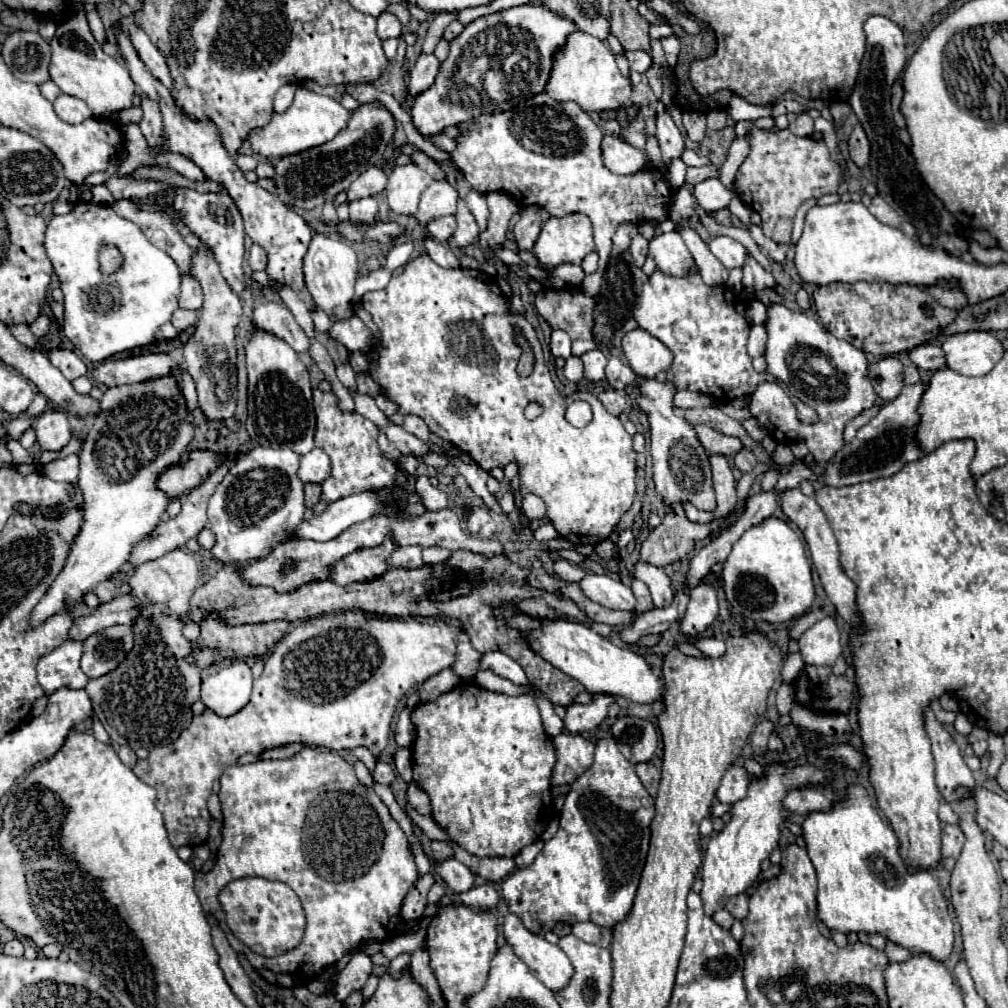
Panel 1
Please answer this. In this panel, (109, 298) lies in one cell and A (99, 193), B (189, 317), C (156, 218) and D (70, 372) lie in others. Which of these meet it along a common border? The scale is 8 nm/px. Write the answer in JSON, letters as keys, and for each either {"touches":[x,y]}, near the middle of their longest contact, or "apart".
{"A":{"touches":[102,204]},"B":{"touches":[173,311]},"C":{"touches":[149,239]},"D":{"touches":[80,354]}}

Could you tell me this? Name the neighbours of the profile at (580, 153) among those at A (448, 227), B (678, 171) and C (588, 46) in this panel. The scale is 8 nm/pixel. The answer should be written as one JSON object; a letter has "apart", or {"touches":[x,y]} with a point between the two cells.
{"A":"apart","B":{"touches":[668,180]},"C":{"touches":[567,101]}}

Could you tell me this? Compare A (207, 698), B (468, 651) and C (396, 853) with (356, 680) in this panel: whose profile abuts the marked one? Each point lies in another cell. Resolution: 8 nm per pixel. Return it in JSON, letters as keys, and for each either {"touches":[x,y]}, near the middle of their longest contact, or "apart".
{"A":{"touches":[238,710]},"B":{"touches":[455,647]},"C":{"touches":[322,748]}}

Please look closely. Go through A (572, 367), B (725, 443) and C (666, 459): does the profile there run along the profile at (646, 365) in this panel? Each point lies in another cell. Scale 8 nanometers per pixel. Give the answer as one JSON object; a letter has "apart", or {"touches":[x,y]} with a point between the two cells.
{"A":"apart","B":"apart","C":{"touches":[648,377]}}

